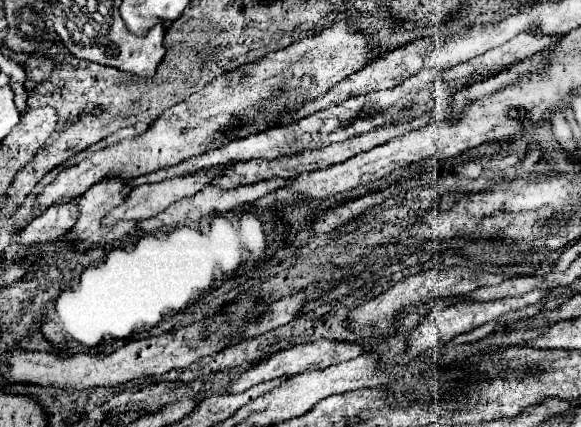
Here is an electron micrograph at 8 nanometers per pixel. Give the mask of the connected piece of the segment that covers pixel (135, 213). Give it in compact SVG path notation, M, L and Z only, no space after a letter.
M202 170L202 174L186 174L186 178L170 178L170 182L138 186L124 198L120 206L104 216L102 226L114 226L120 220L140 222L144 218L152 218L166 210L170 204L194 196L198 190L202 190L210 174L214 174L214 170Z

